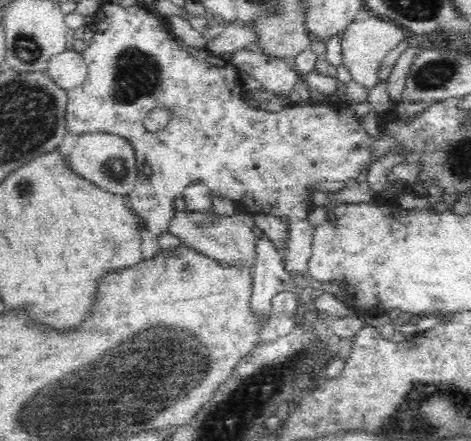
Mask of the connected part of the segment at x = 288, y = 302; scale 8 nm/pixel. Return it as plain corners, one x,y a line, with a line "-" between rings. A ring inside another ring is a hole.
278,292
272,299
271,313
266,325
276,331
276,336
288,336
295,329
294,316
298,308
298,296
293,292

